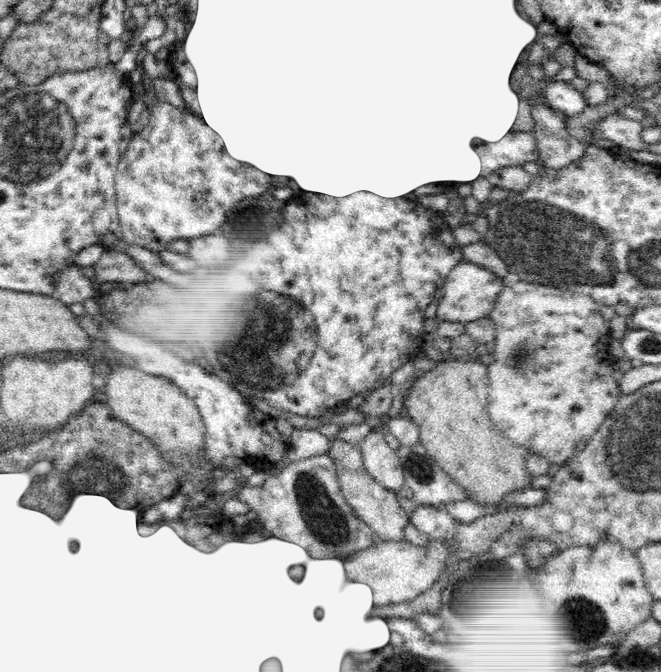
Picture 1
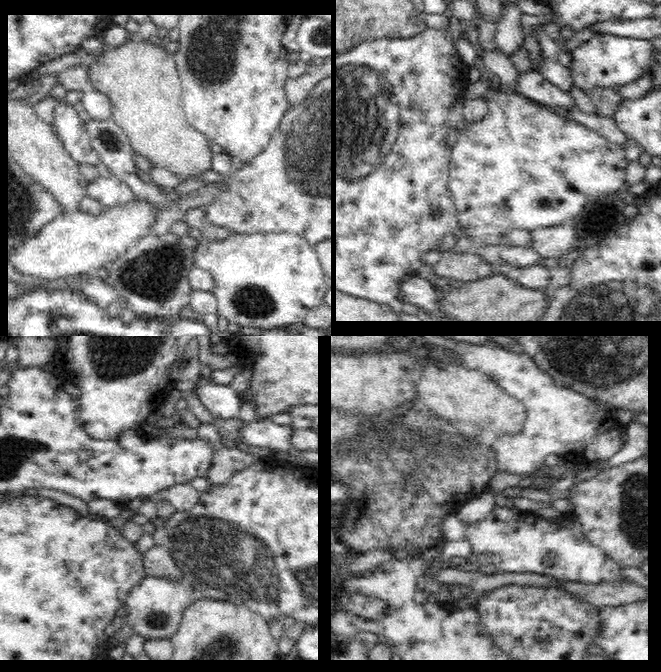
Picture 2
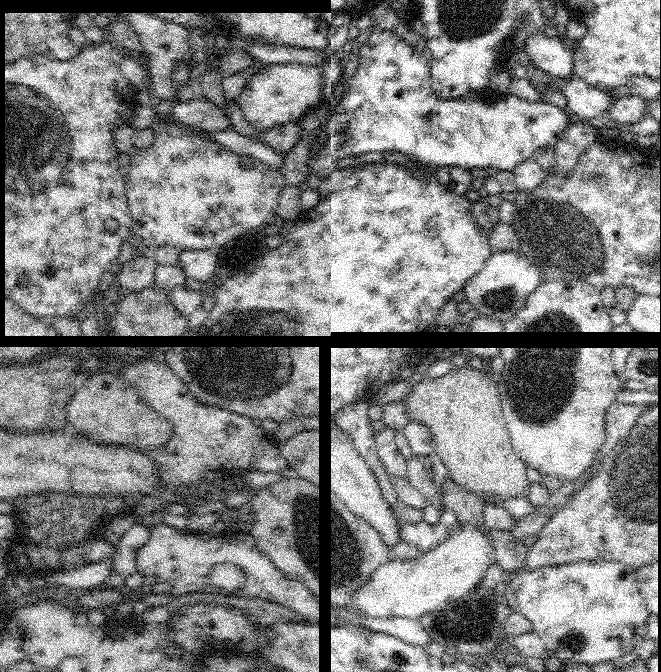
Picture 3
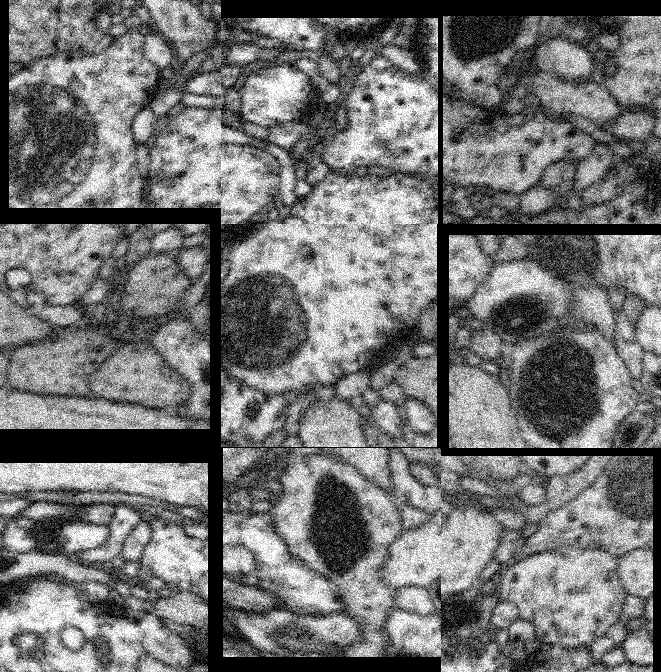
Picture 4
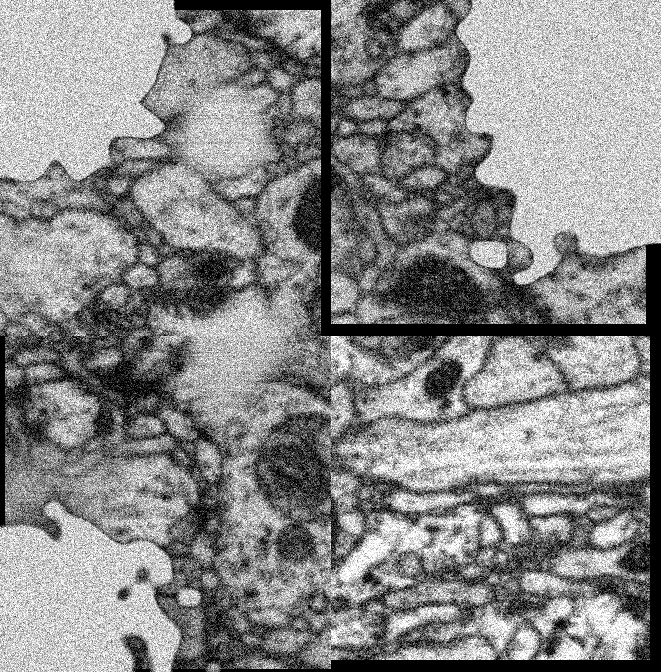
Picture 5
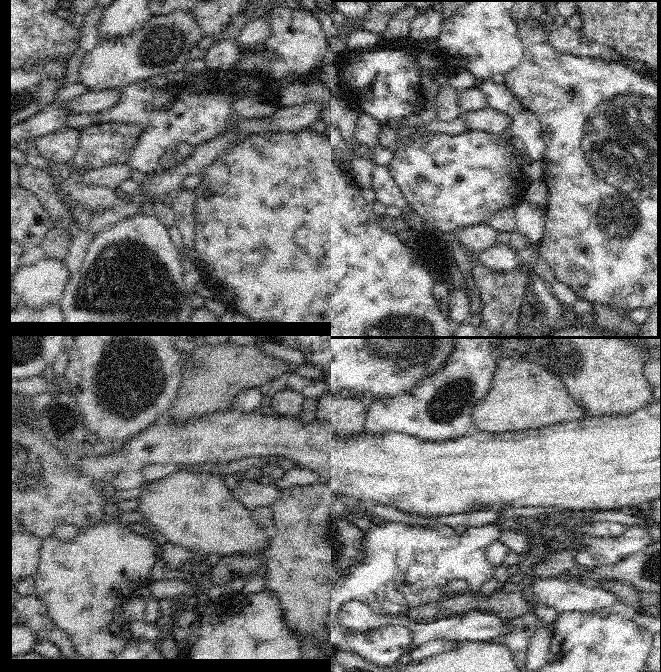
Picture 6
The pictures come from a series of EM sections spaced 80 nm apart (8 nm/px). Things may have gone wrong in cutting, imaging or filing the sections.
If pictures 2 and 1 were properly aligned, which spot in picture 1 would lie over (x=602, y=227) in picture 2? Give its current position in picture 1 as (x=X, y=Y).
(x=247, y=236)

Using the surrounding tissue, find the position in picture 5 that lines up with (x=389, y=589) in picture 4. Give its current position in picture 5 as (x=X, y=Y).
(x=274, y=267)

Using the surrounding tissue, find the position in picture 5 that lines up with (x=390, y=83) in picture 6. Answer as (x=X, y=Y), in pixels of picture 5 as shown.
(x=74, y=412)

